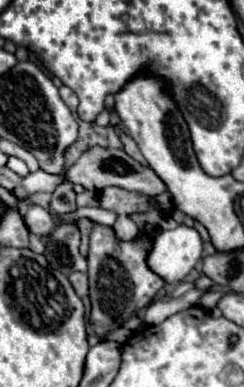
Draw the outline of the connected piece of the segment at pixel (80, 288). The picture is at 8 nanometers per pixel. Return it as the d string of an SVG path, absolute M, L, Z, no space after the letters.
M72 272L68 278L70 278L70 282L80 298L88 294L88 276L84 272Z

